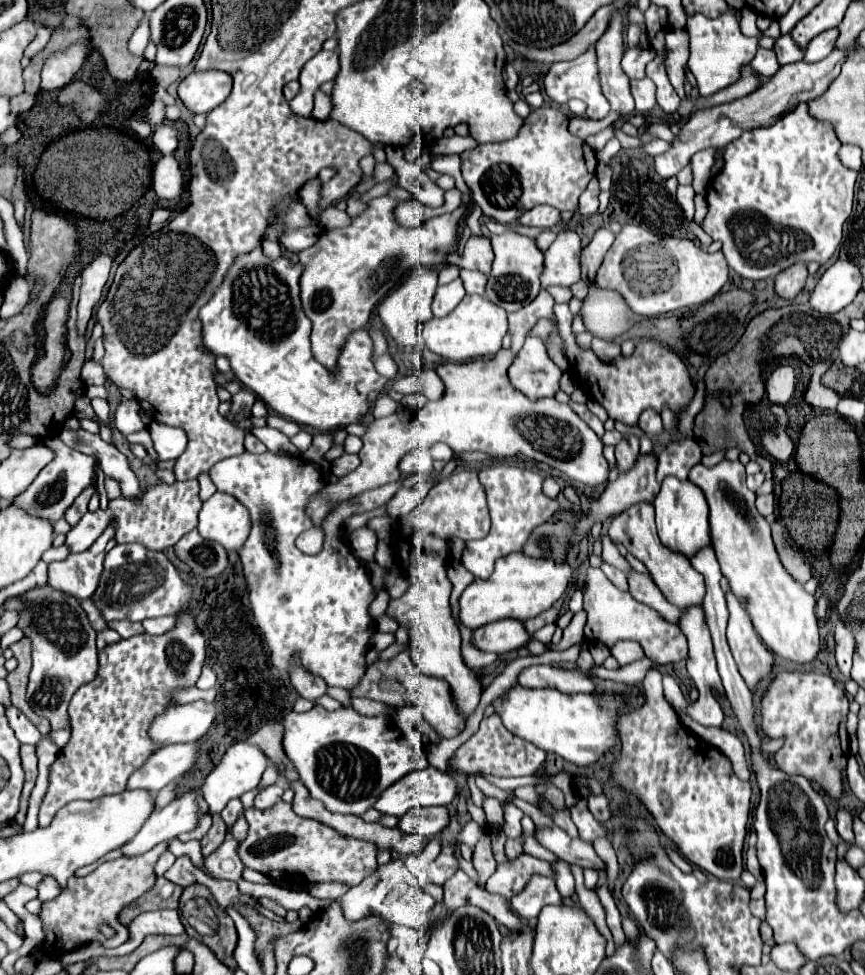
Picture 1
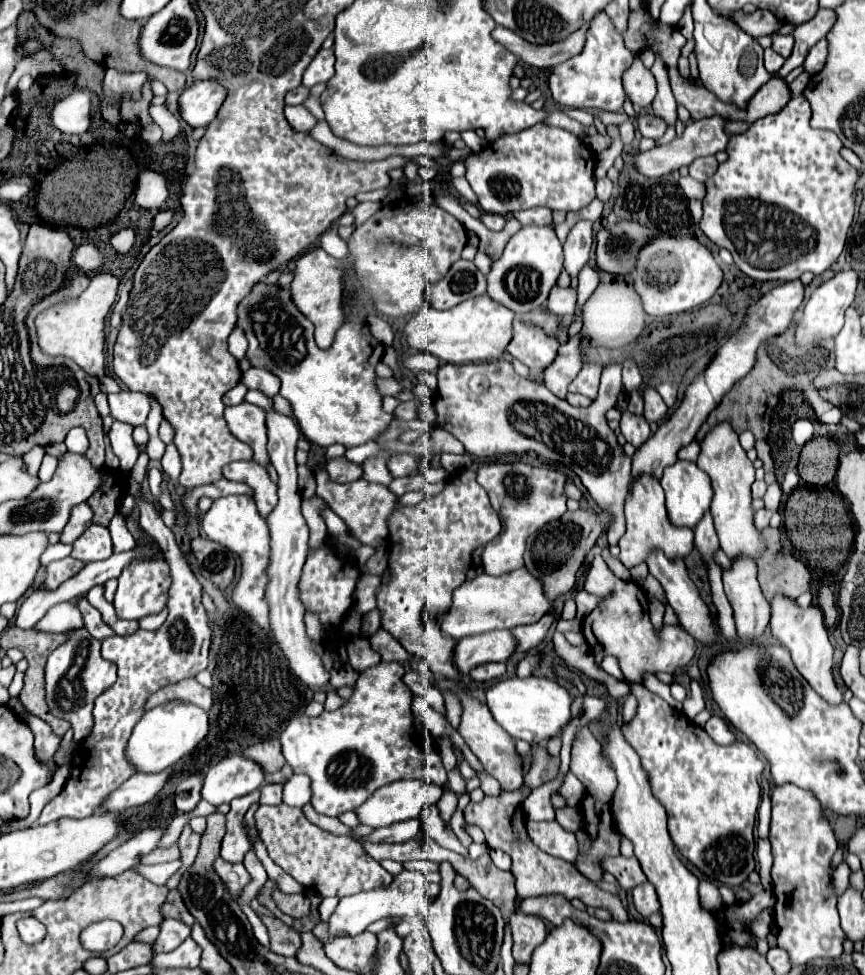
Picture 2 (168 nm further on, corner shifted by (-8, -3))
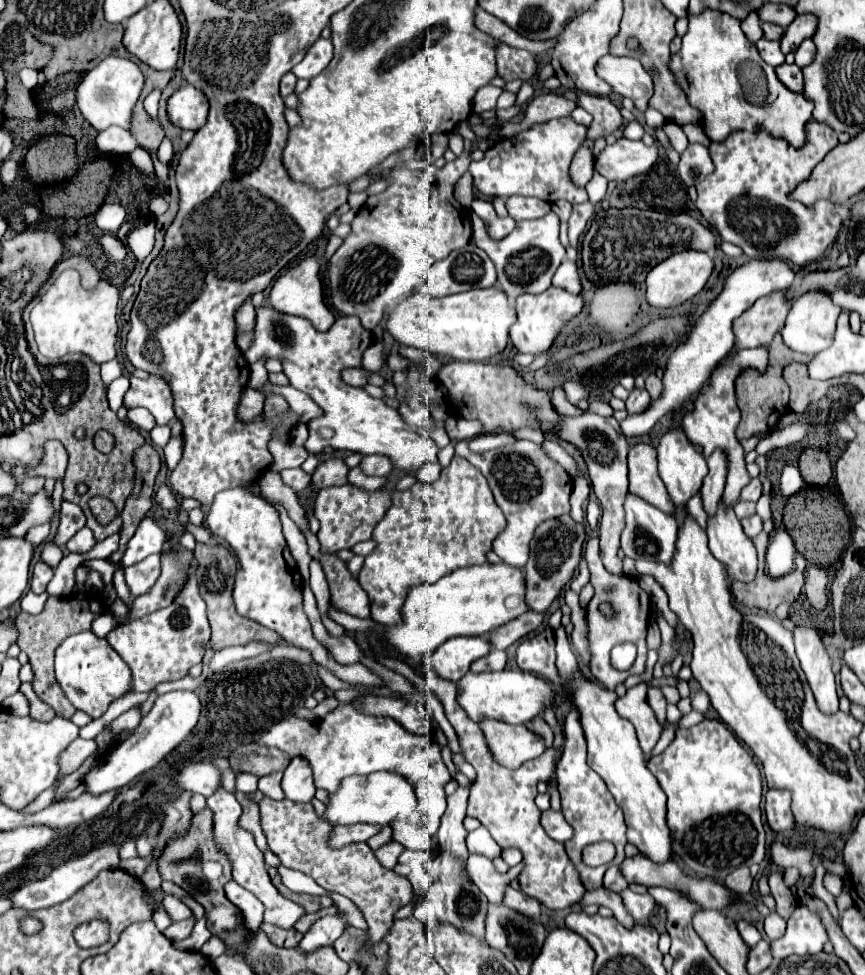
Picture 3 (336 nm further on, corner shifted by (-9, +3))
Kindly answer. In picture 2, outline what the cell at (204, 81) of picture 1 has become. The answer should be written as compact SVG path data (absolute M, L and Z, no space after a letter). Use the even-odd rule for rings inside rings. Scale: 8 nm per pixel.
M195 82L181 92L179 114L191 128L207 126L219 112L225 94L227 92L223 86L217 86L217 82Z

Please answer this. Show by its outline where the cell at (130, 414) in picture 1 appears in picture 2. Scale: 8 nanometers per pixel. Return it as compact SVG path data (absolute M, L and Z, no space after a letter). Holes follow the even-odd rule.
M123 390L119 394L109 394L109 406L111 416L119 422L127 422L131 426L145 424L145 418L149 414L149 398L143 392Z

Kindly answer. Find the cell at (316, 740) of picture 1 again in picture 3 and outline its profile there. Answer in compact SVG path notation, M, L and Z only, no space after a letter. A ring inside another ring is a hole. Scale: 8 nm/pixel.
M354 700L340 704L336 710L314 722L298 716L280 720L260 740L266 746L276 746L290 756L306 758L312 766L316 788L322 788L328 794L336 792L336 788L340 788L340 780L352 774L372 774L378 770L398 772L400 776L414 782L418 796L417 811L412 814L414 818L410 818L409 824L424 826L428 834L436 836L446 808L444 786L450 782L450 772L444 766L440 746L432 736L404 732L404 728L400 728L396 720L388 720L388 716L368 716L362 710L360 700Z

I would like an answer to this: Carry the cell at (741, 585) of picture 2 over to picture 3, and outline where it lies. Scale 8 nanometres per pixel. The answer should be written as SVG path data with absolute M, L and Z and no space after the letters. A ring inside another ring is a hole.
M720 504L718 514L708 518L706 534L710 540L710 552L716 560L726 564L730 582L752 582L758 570L756 548L744 534L734 510L722 510Z

